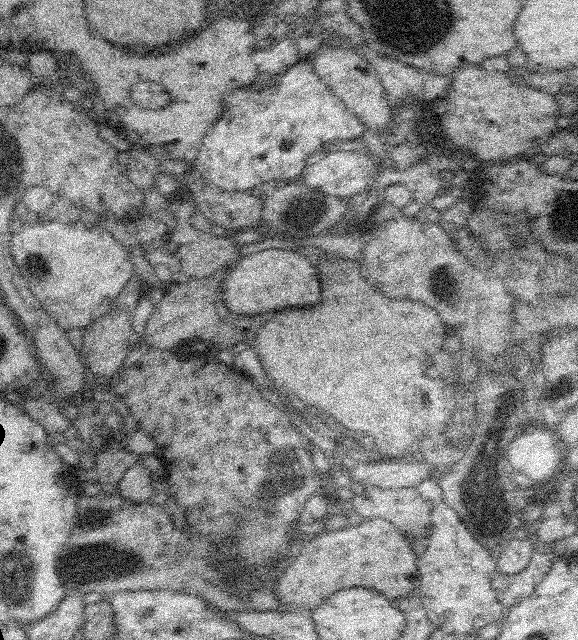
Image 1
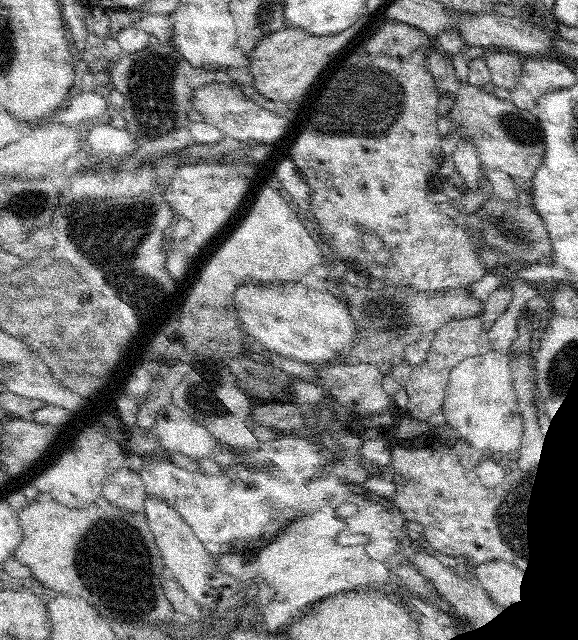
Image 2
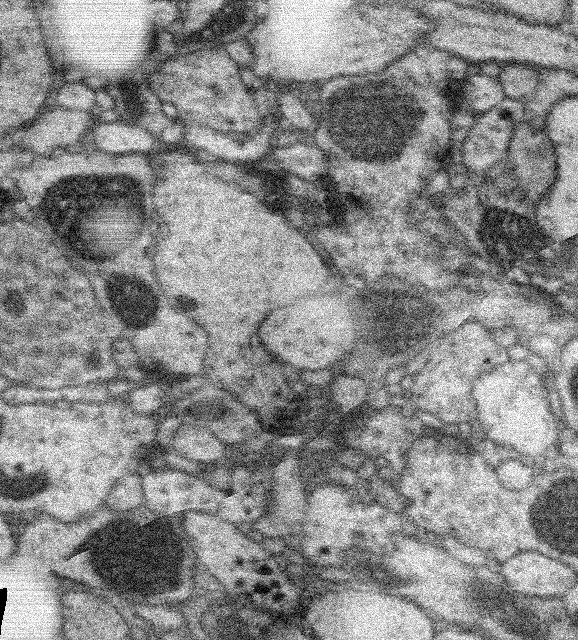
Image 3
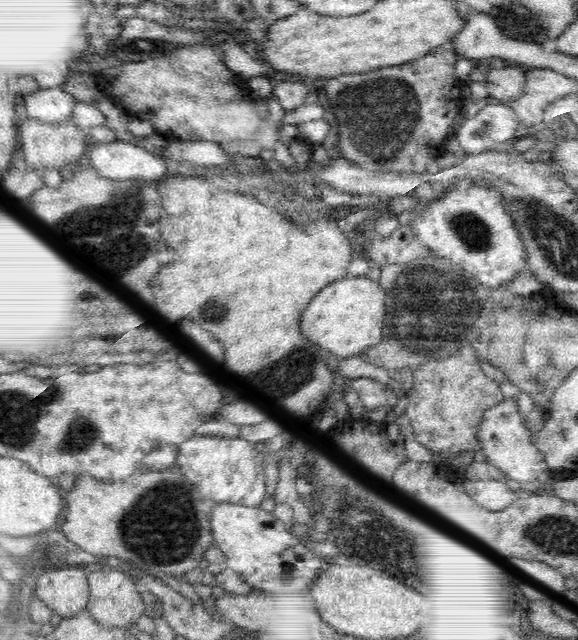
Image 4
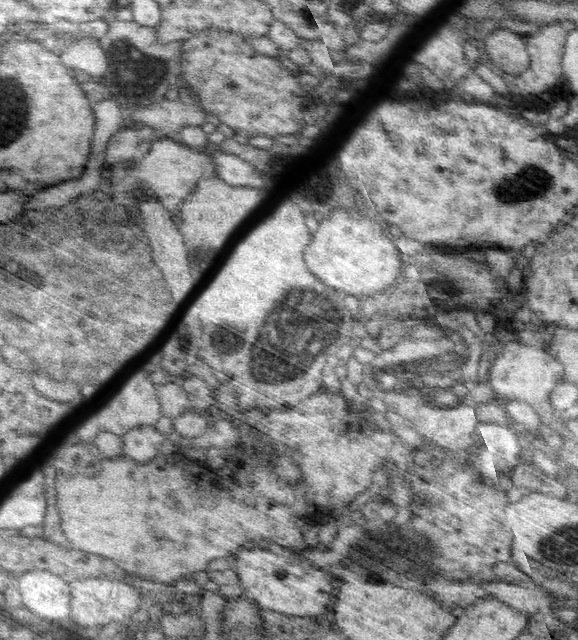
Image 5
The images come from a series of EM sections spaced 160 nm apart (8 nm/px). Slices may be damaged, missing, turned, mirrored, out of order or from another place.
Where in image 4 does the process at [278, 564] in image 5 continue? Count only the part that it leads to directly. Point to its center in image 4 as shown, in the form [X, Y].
[257, 546]

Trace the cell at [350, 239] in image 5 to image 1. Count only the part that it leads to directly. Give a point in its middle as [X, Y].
[264, 281]

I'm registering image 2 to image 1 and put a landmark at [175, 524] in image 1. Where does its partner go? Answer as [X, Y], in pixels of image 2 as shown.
[432, 133]

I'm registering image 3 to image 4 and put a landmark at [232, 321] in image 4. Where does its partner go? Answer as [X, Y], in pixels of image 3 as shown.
[204, 306]

